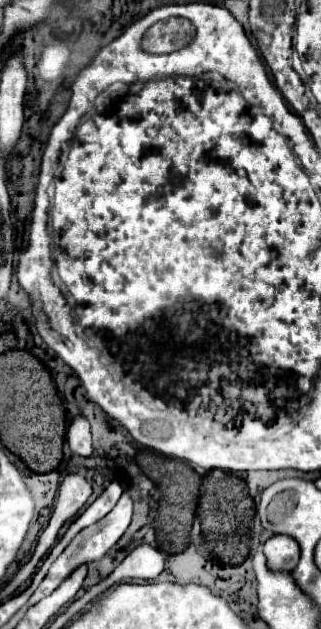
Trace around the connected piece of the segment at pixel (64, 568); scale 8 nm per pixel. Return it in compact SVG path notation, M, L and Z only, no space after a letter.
M123 493L121 499L117 501L117 505L109 511L109 515L105 515L105 517L103 517L101 521L97 521L95 525L83 529L83 531L69 543L69 547L67 547L67 549L59 555L59 559L51 565L51 569L49 569L47 577L43 579L43 583L39 585L39 589L33 593L33 597L31 597L33 601L31 601L31 603L35 603L35 599L41 601L43 597L51 595L51 591L55 591L55 587L59 587L59 583L61 583L63 579L67 579L67 575L71 575L71 571L75 571L77 567L89 565L89 563L97 563L99 559L103 559L103 557L109 553L109 549L121 539L123 531L127 531L127 527L129 527L129 523L131 523L131 515L133 515L133 501L131 501L131 497L129 497L127 493Z

